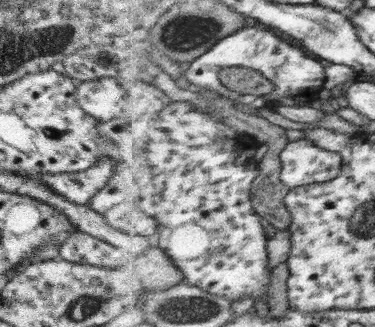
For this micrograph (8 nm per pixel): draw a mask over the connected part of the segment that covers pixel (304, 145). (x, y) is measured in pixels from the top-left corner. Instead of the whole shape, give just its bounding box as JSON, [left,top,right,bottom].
[281,138,344,189]

